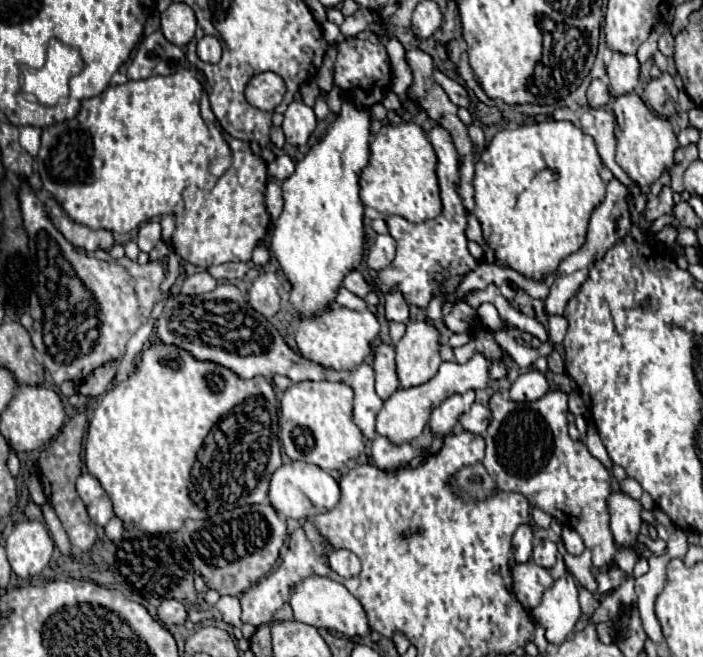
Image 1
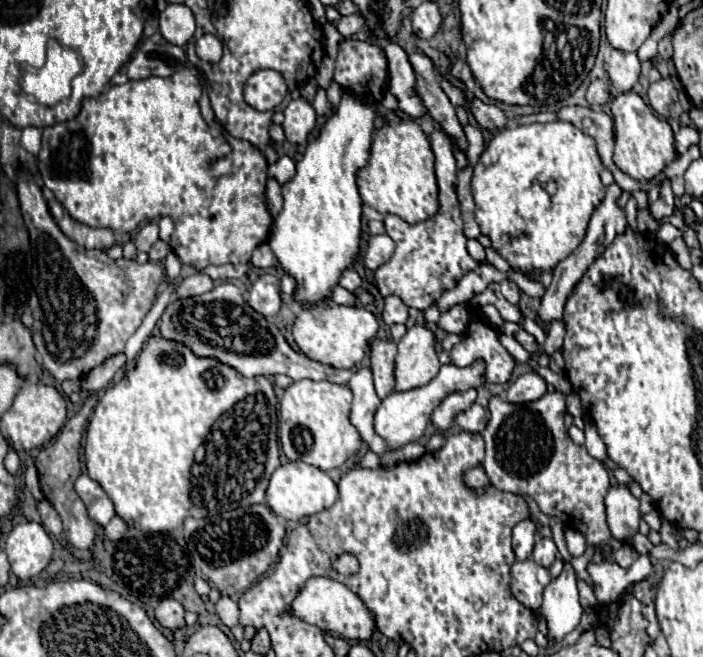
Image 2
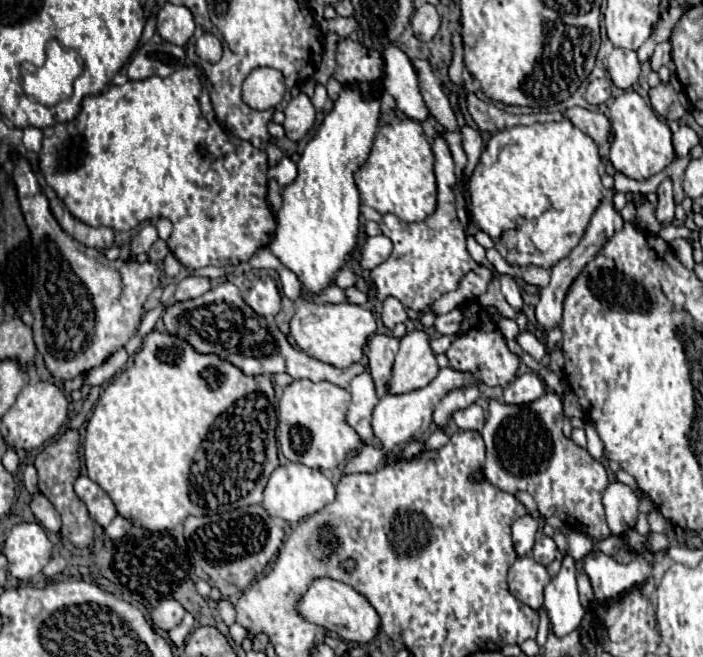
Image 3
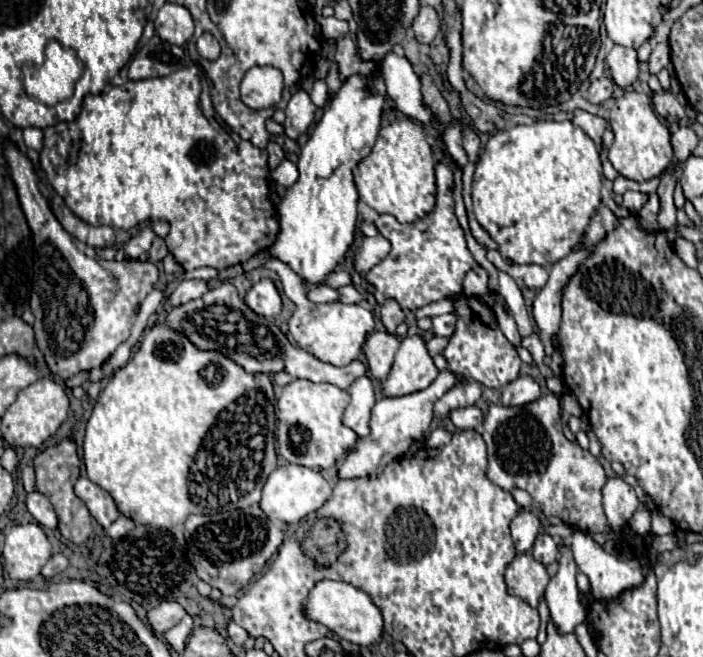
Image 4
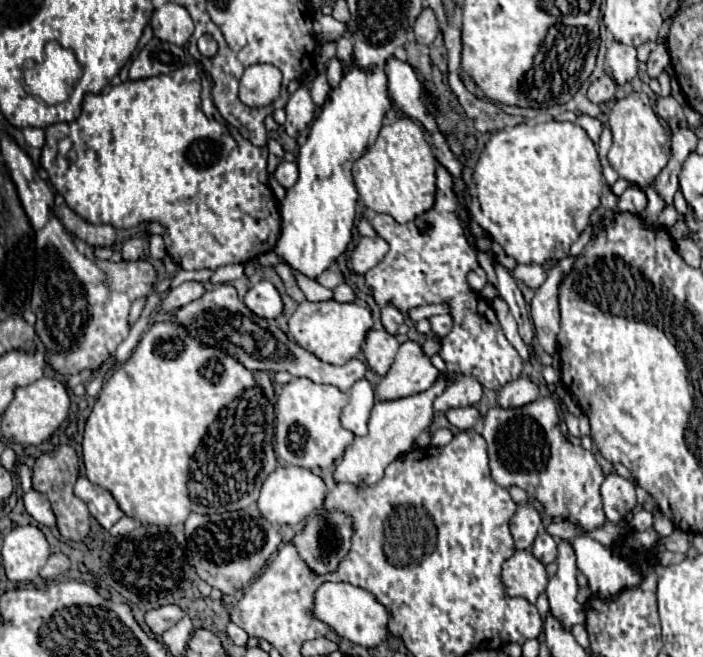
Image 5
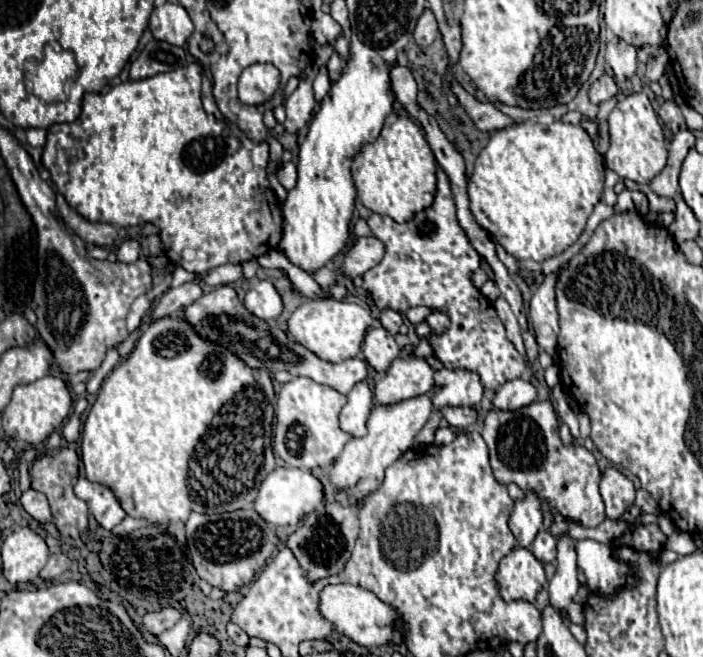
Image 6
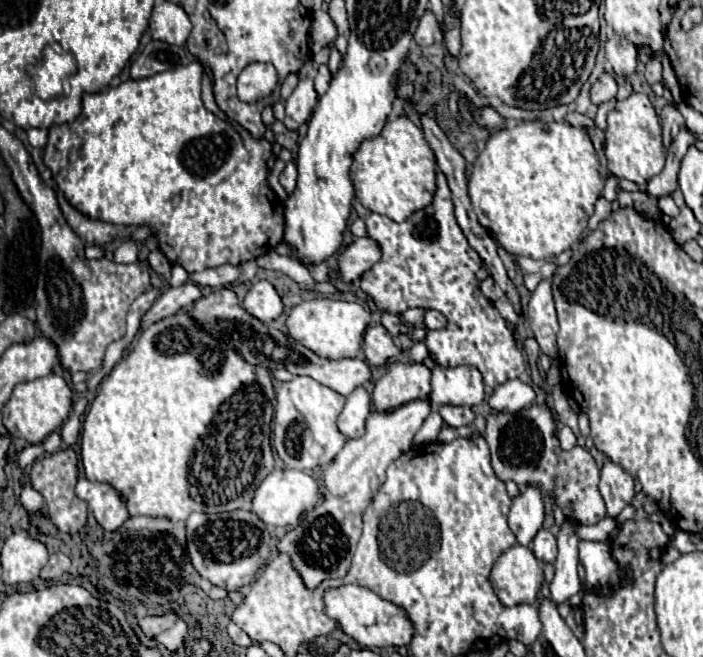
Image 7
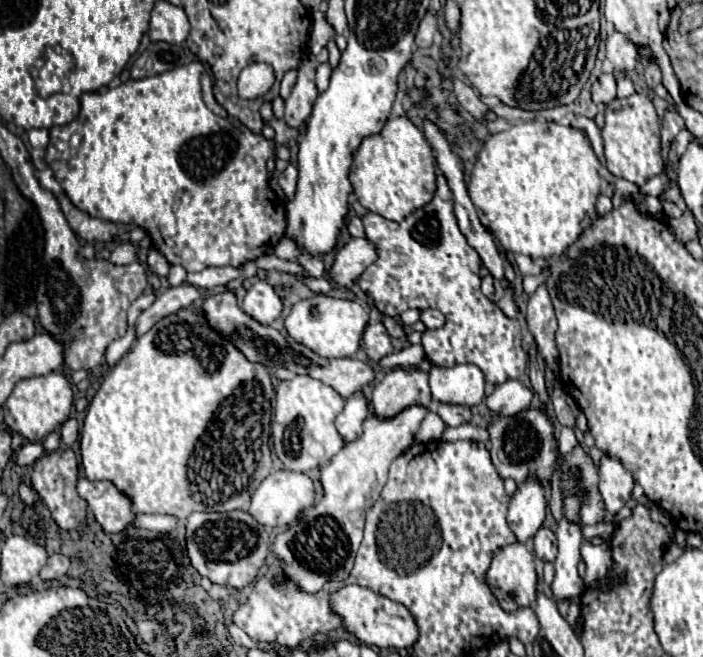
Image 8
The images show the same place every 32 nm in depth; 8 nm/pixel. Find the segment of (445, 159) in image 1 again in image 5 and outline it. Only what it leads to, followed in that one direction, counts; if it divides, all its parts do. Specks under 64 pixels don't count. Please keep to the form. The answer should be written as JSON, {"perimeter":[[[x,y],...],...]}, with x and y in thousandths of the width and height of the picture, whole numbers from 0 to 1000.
{"perimeter":[[[623,253],[620,256],[620,286],[623,289],[620,289],[620,311],[615,320],[609,320],[606,326],[600,326],[592,335],[578,338],[578,341],[566,341],[552,326],[538,326],[529,335],[532,350],[538,353],[538,359],[543,359],[555,371],[555,381],[538,405],[532,405],[529,411],[523,411],[518,417],[518,426],[521,426],[521,435],[529,438],[529,451],[538,466],[549,466],[552,460],[558,460],[568,470],[582,472],[603,466],[603,463],[637,460],[643,469],[640,478],[646,484],[646,496],[643,496],[643,505],[629,514],[629,530],[626,530],[626,542],[632,545],[637,566],[674,572],[688,591],[711,594],[717,584],[723,584],[740,572],[745,551],[737,542],[737,536],[731,533],[731,527],[720,518],[700,466],[683,447],[671,444],[663,432],[663,417],[669,411],[680,408],[680,396],[677,396],[674,381],[666,374],[660,350],[649,329],[649,301],[646,301],[643,280],[646,280],[646,274],[643,274],[640,262],[632,253]]]}

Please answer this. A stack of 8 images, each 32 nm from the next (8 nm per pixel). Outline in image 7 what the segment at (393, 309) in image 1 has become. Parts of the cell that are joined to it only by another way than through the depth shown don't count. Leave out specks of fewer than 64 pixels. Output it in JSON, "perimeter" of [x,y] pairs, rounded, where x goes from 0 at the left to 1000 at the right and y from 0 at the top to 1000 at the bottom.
{"perimeter":[[[543,475],[543,496],[546,496],[558,511],[566,511],[566,508],[569,508],[569,493],[572,493],[572,484],[569,484],[569,481],[555,478],[555,475]]]}

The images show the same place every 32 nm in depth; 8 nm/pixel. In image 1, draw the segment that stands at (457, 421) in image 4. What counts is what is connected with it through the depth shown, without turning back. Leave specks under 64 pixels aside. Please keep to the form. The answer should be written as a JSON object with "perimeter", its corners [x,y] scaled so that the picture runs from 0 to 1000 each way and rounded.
{"perimeter":[[[674,612],[669,627],[663,627],[654,642],[657,642],[657,651],[666,654],[666,658],[674,658],[674,661],[688,661],[694,645],[697,645],[697,636],[700,636],[700,627],[694,627],[691,618]]]}

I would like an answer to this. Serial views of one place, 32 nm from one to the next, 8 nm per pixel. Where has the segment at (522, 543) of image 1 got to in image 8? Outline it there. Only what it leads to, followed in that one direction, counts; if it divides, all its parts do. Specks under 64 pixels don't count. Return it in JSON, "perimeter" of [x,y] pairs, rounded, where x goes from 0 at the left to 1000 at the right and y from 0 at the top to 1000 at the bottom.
{"perimeter":[[[751,728],[743,740],[737,740],[737,749],[728,755],[723,773],[723,801],[734,813],[737,825],[748,828],[754,819],[760,819],[774,795],[774,782],[774,740],[765,731]]]}

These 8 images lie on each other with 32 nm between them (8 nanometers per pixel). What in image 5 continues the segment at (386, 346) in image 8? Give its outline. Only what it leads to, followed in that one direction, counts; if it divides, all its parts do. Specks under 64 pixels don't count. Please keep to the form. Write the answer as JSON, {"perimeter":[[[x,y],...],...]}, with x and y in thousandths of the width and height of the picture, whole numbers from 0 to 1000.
{"perimeter":[[[526,502],[515,527],[526,563],[538,572],[546,572],[560,551],[566,527],[566,518],[549,502]]]}

